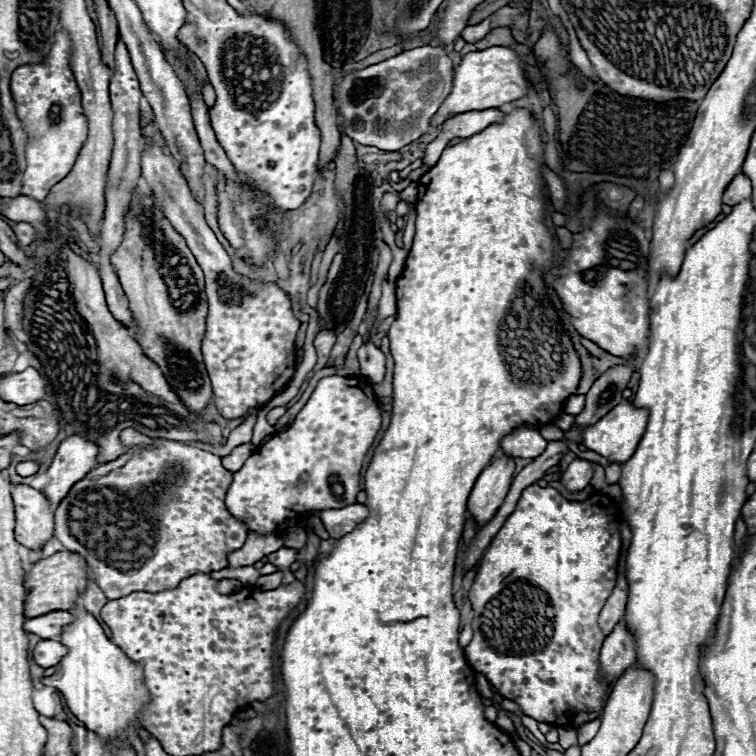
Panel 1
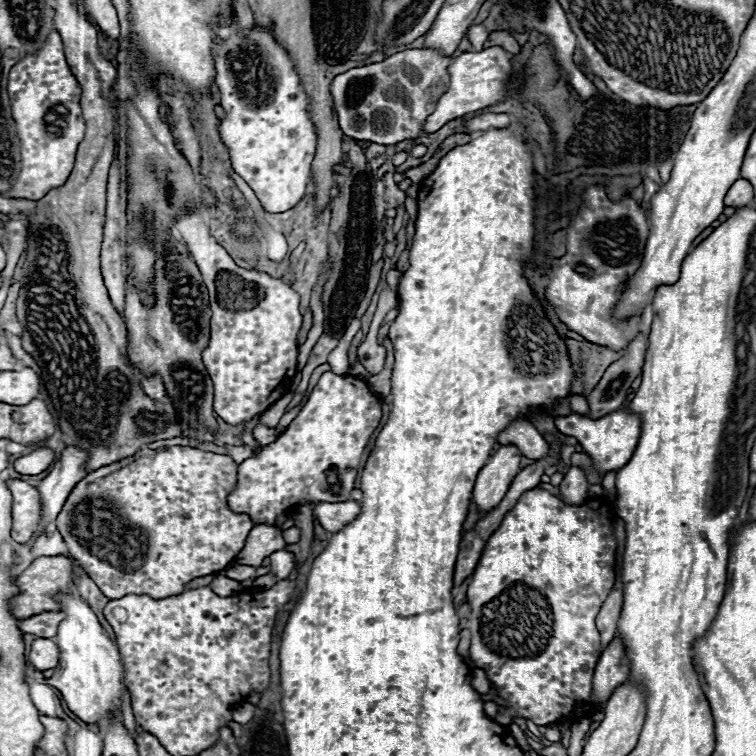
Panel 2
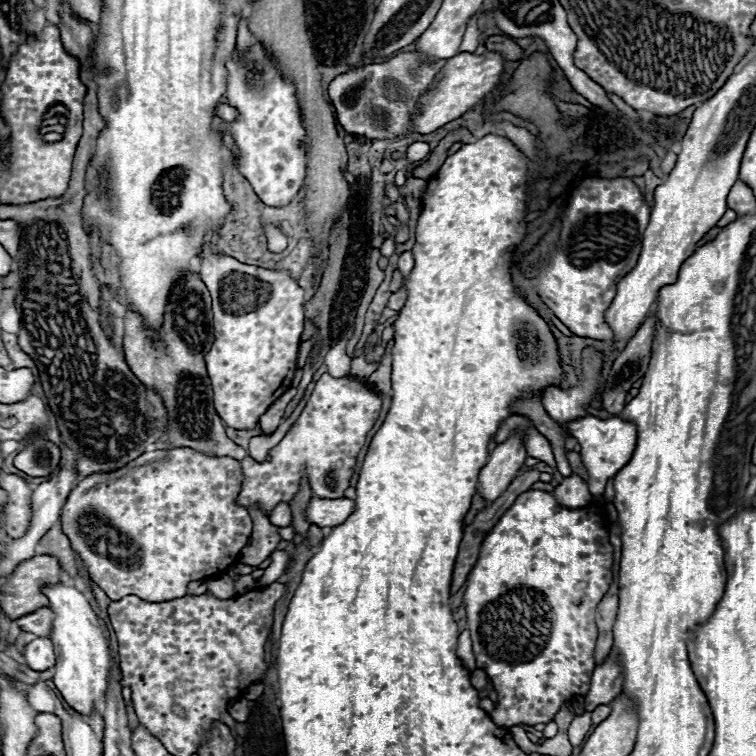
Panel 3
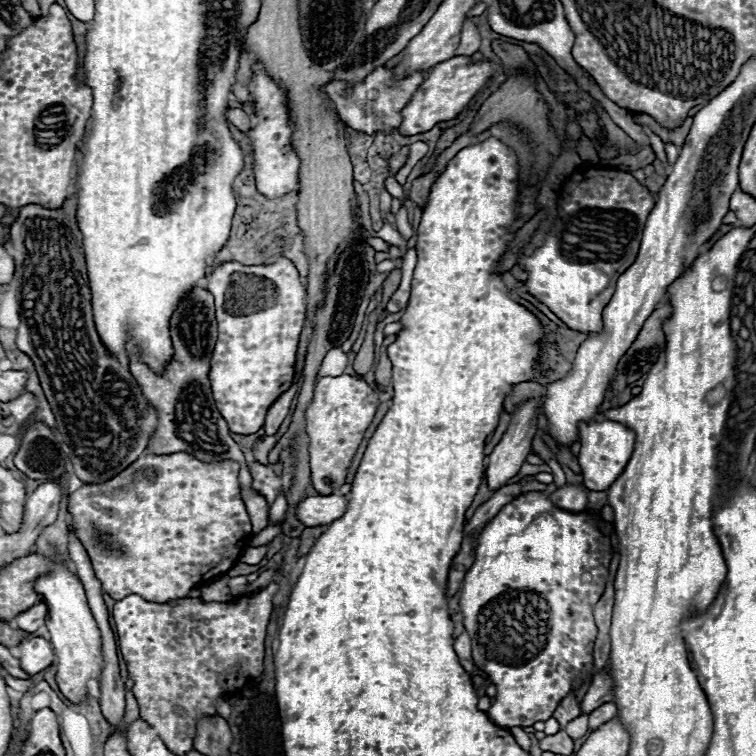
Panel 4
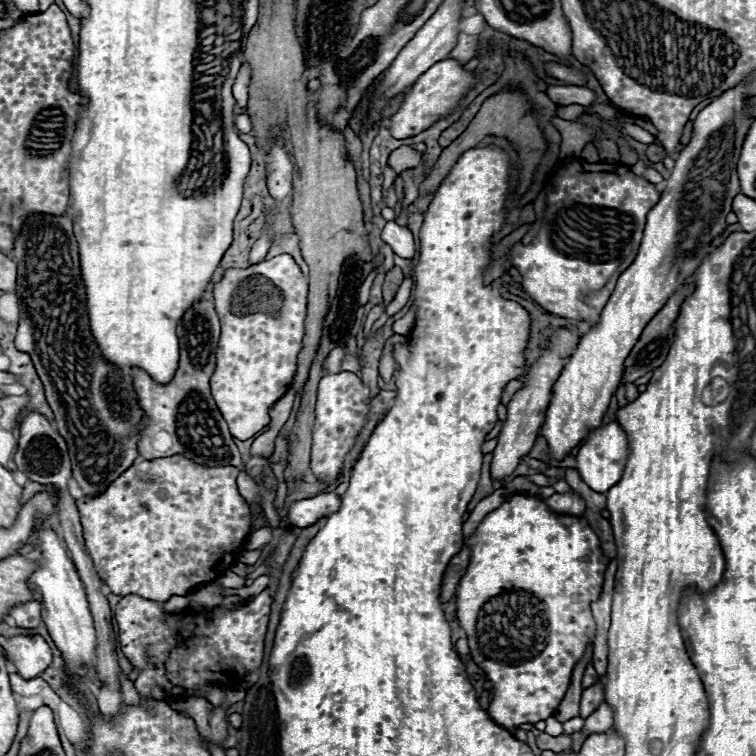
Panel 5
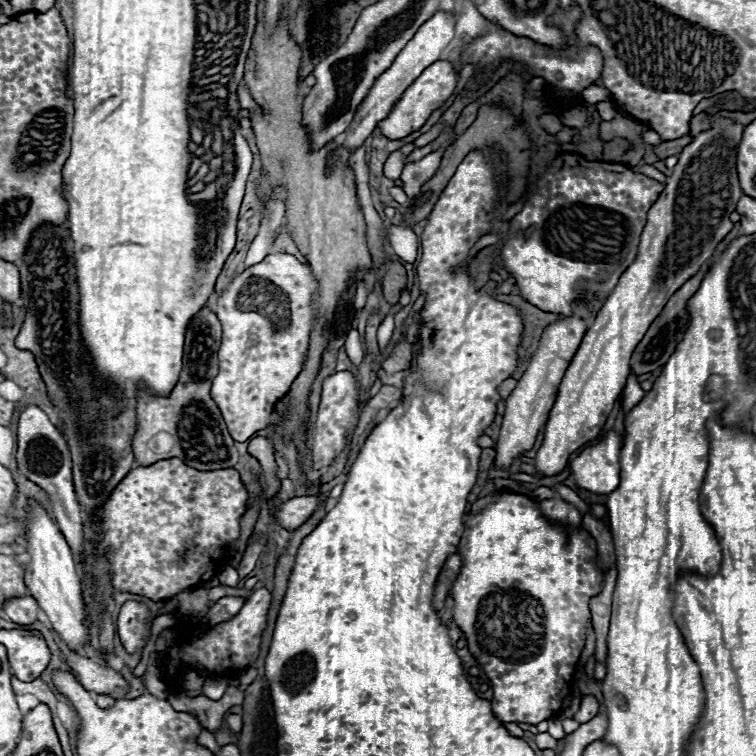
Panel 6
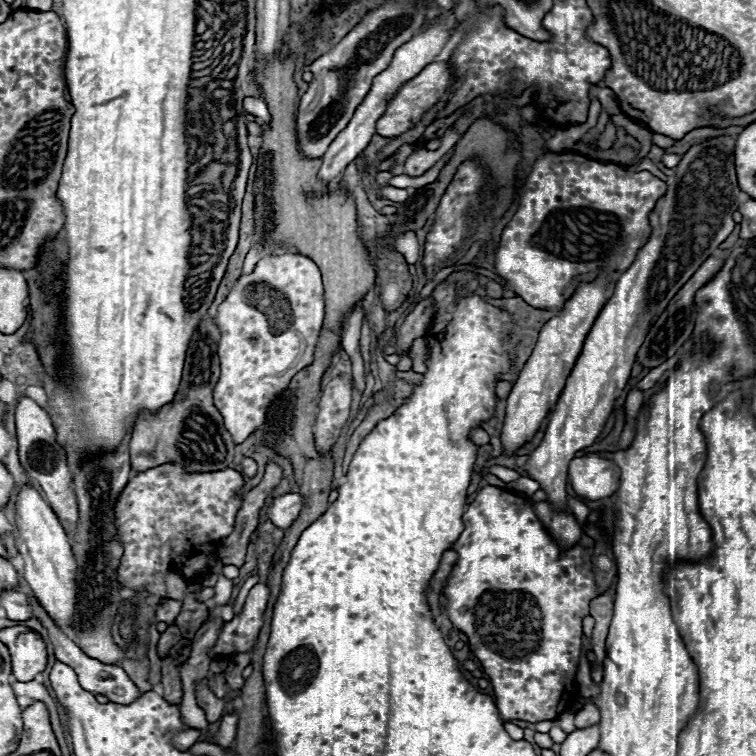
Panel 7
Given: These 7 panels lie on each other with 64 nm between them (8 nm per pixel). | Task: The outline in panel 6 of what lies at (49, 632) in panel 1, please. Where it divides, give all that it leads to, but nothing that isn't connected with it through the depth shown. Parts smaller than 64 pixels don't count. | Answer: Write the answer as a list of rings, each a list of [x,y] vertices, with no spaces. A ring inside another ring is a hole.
[[[16,596],[4,602],[4,612],[16,624],[32,624],[36,620],[38,604],[32,596]]]

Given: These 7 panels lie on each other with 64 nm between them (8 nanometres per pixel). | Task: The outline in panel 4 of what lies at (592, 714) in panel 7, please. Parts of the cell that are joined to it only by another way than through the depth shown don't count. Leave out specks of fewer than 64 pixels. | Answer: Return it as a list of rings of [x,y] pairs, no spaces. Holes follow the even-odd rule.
[[[606,668],[594,674],[594,680],[582,700],[582,714],[590,714],[600,704],[606,704],[610,700],[612,700],[612,678],[608,676],[608,668]]]

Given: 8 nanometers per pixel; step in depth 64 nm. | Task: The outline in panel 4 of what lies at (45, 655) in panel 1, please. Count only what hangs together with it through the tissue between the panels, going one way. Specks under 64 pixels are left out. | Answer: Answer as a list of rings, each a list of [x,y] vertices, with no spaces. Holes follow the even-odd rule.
[[[44,638],[24,640],[24,642],[20,642],[17,646],[10,648],[9,651],[11,654],[14,654],[14,657],[20,660],[22,670],[24,670],[26,674],[30,674],[30,676],[46,670],[46,668],[54,662],[52,646],[50,646],[50,642],[44,640]]]

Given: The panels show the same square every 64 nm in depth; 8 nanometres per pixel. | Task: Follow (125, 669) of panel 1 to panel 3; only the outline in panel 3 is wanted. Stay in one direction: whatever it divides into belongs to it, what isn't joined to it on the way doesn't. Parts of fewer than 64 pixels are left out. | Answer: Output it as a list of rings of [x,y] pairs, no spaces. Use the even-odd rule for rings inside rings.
[[[56,582],[42,586],[42,592],[50,600],[50,610],[54,612],[52,622],[52,644],[56,652],[56,674],[54,684],[60,690],[62,698],[80,714],[90,714],[98,708],[108,688],[108,674],[112,668],[112,656],[108,648],[108,640],[102,634],[102,626],[98,616],[94,614],[88,598],[72,584]]]

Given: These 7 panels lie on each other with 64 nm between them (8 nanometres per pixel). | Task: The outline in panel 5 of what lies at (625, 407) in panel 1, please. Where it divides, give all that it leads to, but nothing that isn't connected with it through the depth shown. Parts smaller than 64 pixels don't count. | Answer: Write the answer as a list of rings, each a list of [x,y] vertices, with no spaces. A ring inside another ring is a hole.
[[[616,424],[590,432],[576,456],[576,472],[594,492],[608,492],[620,480],[626,456],[626,432]]]

